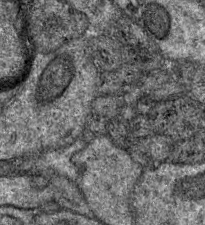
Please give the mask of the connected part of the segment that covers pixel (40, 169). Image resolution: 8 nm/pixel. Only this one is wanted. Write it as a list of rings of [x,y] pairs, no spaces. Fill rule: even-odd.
[[[79,137],[68,146],[44,151],[37,156],[34,171],[29,173],[55,173],[76,183],[79,171],[71,158],[86,145],[87,143]]]

